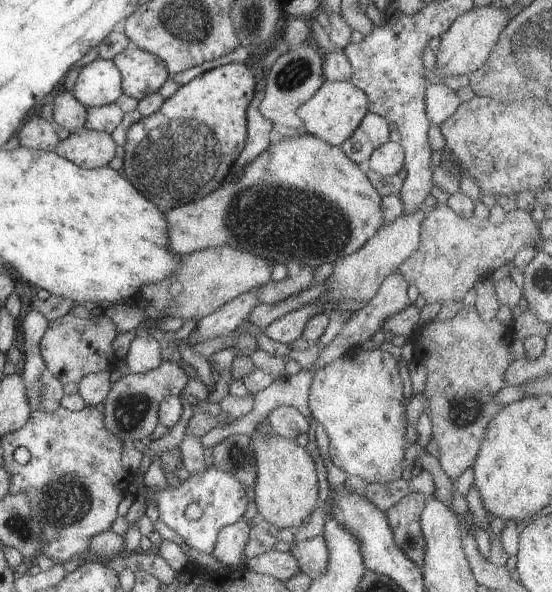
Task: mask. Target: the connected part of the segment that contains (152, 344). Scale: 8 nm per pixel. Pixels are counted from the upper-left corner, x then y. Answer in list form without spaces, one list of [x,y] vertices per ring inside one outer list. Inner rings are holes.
[[[152,320],[142,323],[129,347],[125,362],[131,373],[147,373],[156,370],[164,360],[161,357],[163,344],[148,333]]]

